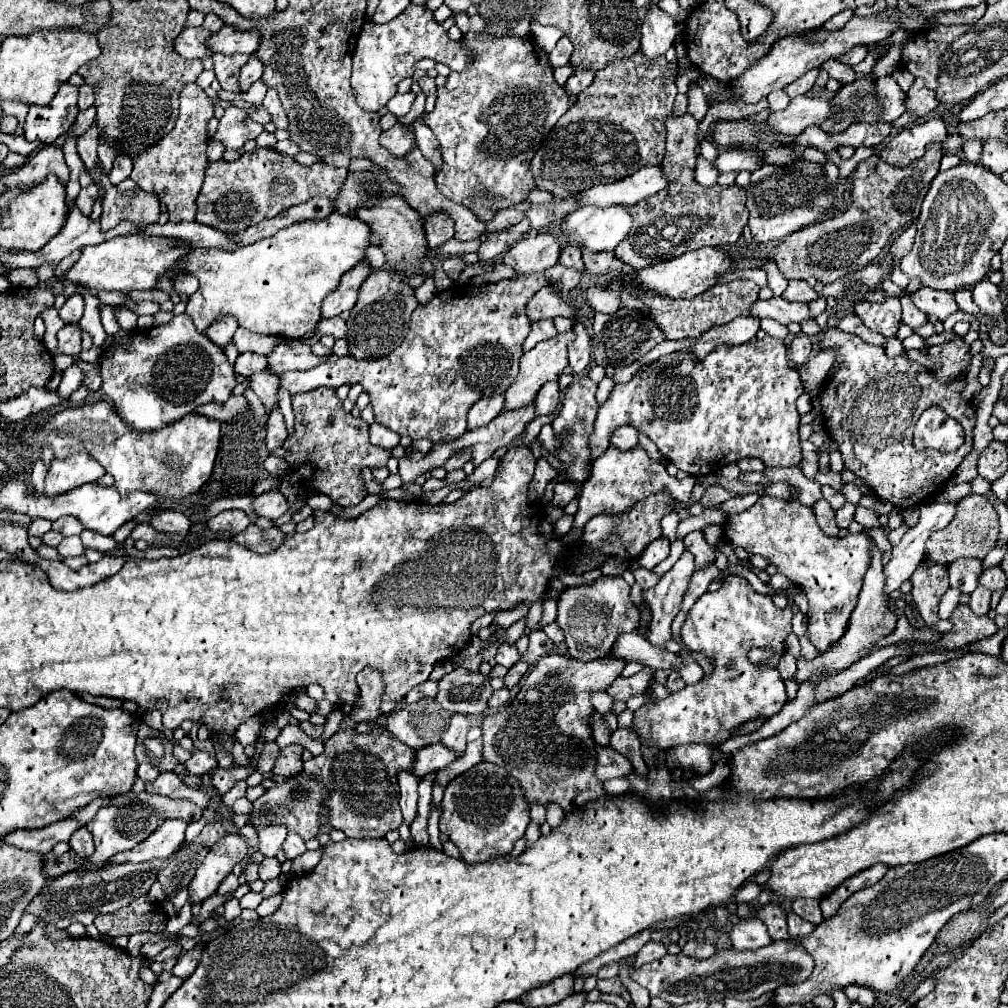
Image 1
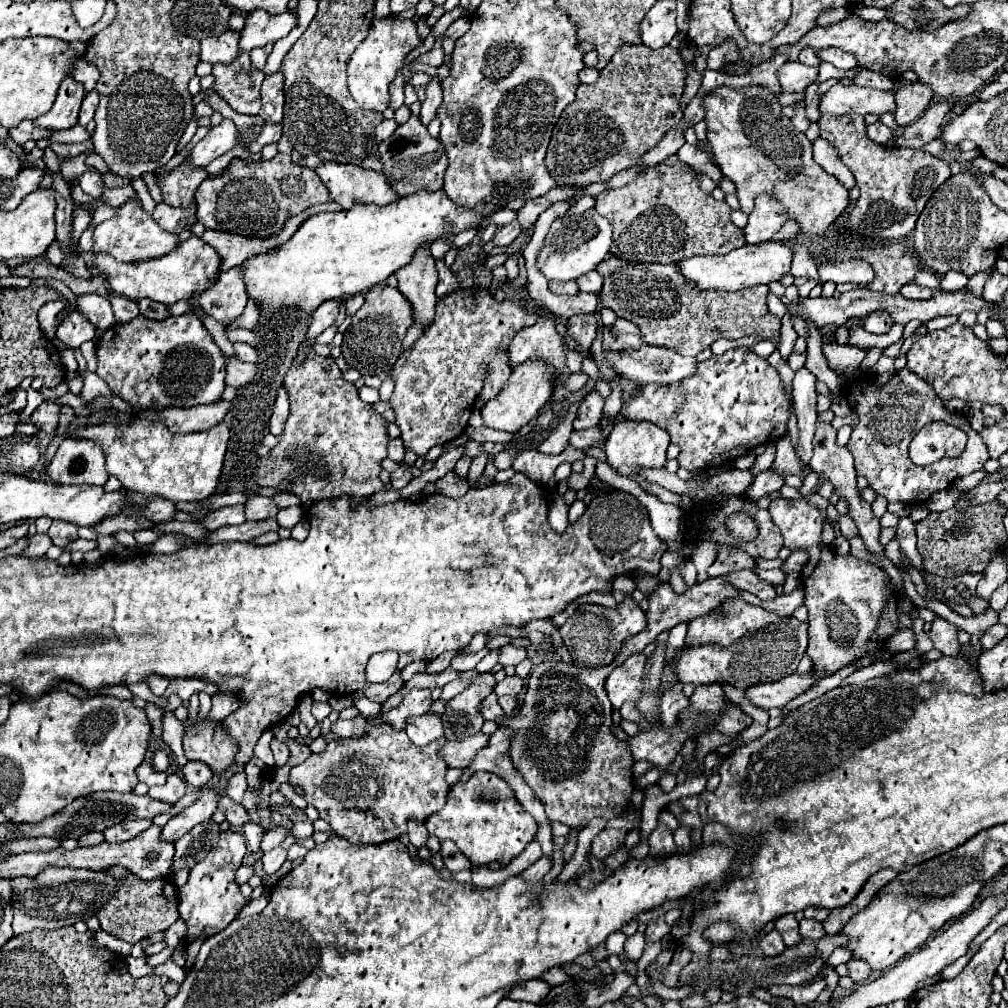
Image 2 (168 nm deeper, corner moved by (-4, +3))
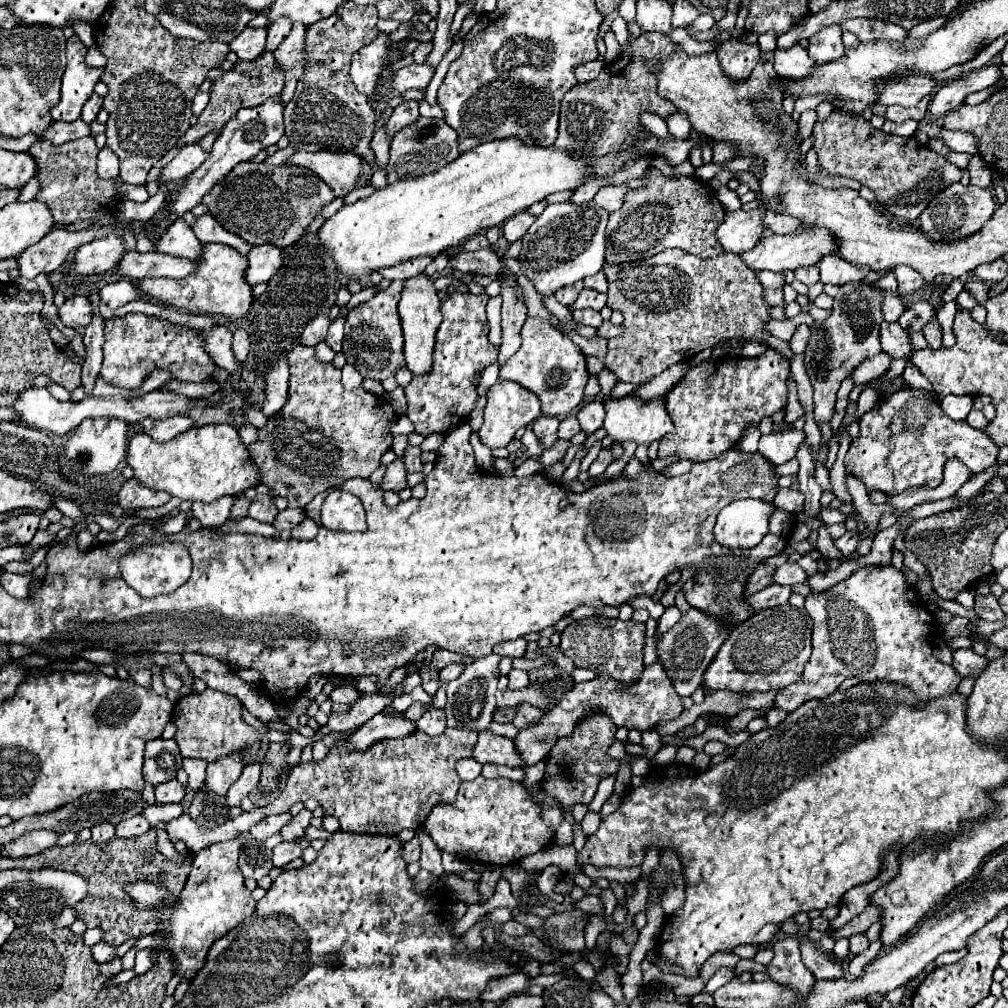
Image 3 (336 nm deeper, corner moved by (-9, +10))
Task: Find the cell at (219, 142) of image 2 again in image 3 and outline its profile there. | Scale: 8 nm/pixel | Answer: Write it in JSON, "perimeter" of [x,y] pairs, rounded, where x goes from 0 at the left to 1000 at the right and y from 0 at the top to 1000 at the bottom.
{"perimeter":[[[184,144],[172,160],[168,160],[160,172],[158,172],[158,180],[164,180],[164,182],[170,182],[170,180],[176,180],[176,178],[182,178],[186,176],[186,172],[191,172],[201,160],[205,158],[205,150],[199,148],[199,144]]]}

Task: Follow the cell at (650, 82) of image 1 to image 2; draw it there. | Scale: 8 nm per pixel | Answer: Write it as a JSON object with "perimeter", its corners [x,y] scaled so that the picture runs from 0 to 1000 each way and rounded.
{"perimeter":[[[631,44],[613,50],[589,83],[573,85],[571,99],[562,105],[554,123],[550,125],[546,147],[542,151],[544,173],[554,185],[581,185],[589,181],[601,181],[615,169],[631,165],[637,155],[645,147],[653,145],[661,131],[677,119],[675,97],[679,91],[679,79],[681,73],[675,52],[665,46],[645,50],[639,44]]]}

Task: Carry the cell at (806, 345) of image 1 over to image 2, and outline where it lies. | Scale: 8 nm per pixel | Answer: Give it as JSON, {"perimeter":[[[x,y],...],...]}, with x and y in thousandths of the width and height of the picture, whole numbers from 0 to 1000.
{"perimeter":[[[796,363],[794,367],[790,367],[786,377],[786,397],[788,397],[788,407],[794,425],[792,454],[796,460],[802,460],[806,448],[806,433],[808,433],[808,421],[812,413],[808,409],[808,395],[810,395],[810,373],[800,363]]]}

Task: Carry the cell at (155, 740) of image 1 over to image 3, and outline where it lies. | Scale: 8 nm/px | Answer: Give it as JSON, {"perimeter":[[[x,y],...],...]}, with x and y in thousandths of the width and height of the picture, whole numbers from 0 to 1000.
{"perimeter":[[[152,733],[144,741],[144,759],[142,769],[150,779],[160,779],[174,773],[180,763],[180,747],[172,733]]]}

